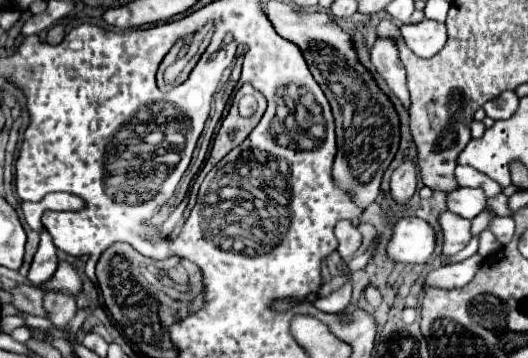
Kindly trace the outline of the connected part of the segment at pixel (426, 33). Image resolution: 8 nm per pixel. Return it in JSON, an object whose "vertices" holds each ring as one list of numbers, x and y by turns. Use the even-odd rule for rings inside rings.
{"vertices":[[423,20,419,24,403,24,401,36,405,44,421,58,431,58,447,42,445,24,435,20]]}

